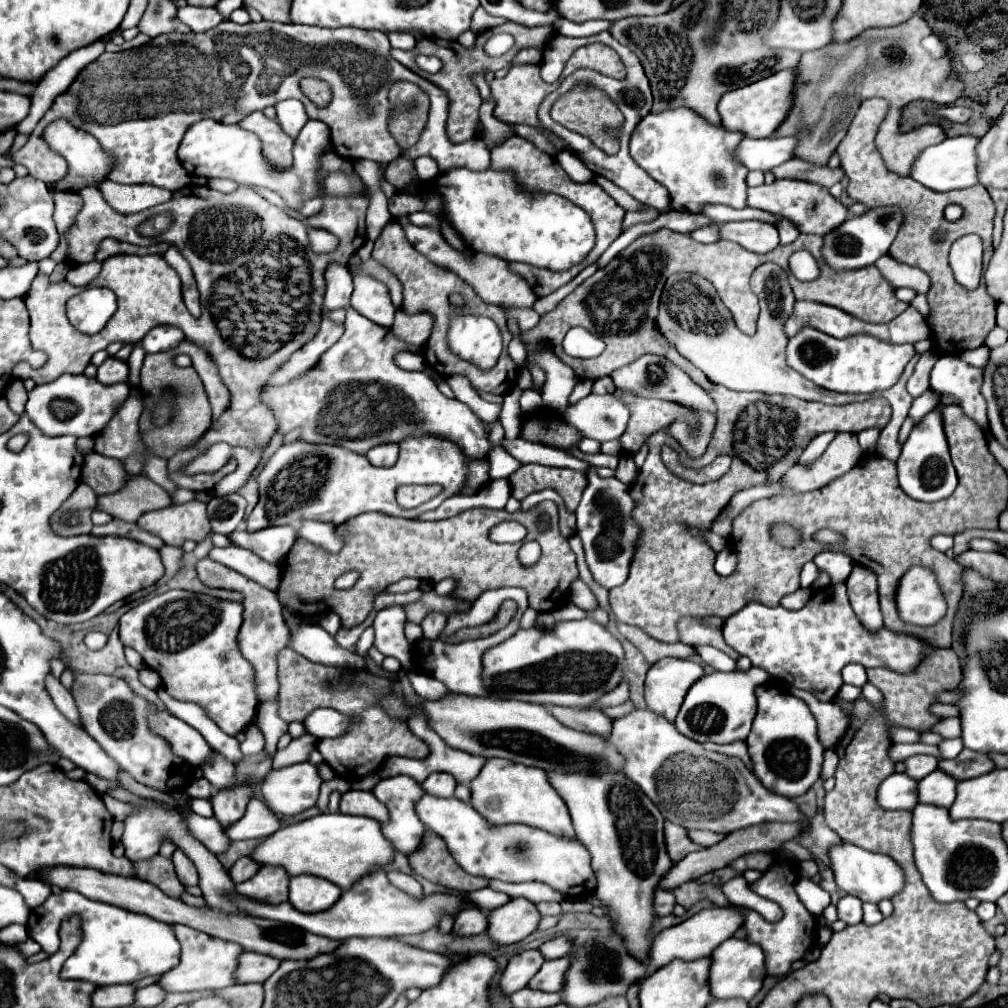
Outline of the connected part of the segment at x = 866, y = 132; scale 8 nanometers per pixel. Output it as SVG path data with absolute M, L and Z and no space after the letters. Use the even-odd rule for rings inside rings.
M880 97L866 99L860 105L846 137L838 145L840 165L846 171L846 177L850 179L846 191L854 201L864 203L870 209L876 209L882 205L894 205L900 209L903 222L892 247L890 247L890 255L896 261L918 267L930 275L932 287L928 291L928 305L930 305L928 325L936 337L936 347L942 353L958 355L966 349L976 349L976 347L984 345L986 335L996 327L996 301L986 293L984 283L980 283L974 291L968 291L954 279L952 269L948 265L948 251L950 251L950 245L956 239L960 239L962 235L976 233L976 235L980 235L980 239L984 243L984 265L988 265L988 261L992 257L994 205L992 205L988 191L982 185L974 185L974 187L960 189L960 191L936 193L932 189L926 189L924 185L920 185L910 176L902 177L888 171L874 141L878 127L884 121L888 109L890 109L890 103L886 99L880 99ZM950 203L964 207L962 219L958 219L954 223L944 219L944 209ZM938 231L946 233L946 239L942 243L934 241L934 235Z

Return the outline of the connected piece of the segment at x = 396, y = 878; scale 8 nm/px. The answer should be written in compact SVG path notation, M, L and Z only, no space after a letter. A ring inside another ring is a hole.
M388 871L386 873L390 883L394 887L398 887L400 891L404 891L406 895L414 897L414 899L422 899L424 897L424 891L422 891L422 885L412 877L412 875L406 875L406 873L400 873L400 871Z

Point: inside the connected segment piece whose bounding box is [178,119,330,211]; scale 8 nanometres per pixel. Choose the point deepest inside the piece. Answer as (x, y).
(210, 149)

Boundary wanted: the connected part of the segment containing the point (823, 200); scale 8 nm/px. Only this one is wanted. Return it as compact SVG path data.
M776 179L772 185L760 185L748 189L748 205L764 209L782 219L788 219L794 223L794 227L800 233L812 233L812 235L826 235L848 219L848 209L838 199L834 199L826 187L796 179Z

